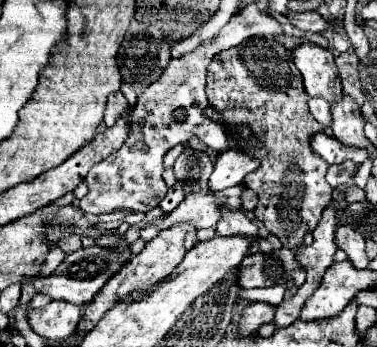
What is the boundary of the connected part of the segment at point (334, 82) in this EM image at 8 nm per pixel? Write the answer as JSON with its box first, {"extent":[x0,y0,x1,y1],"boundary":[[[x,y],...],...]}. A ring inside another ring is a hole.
{"extent":[292,42,342,102],"boundary":[[[306,42],[292,48],[292,58],[304,78],[304,90],[308,96],[322,96],[328,102],[334,102],[342,94],[332,50]]]}

